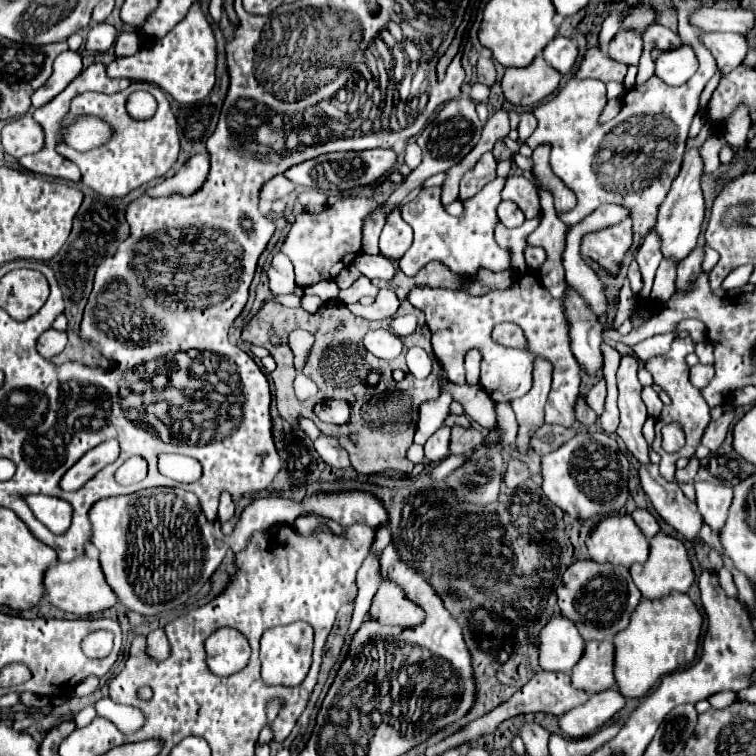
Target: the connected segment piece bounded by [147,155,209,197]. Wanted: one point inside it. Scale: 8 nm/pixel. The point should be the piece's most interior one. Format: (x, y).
(189, 179)

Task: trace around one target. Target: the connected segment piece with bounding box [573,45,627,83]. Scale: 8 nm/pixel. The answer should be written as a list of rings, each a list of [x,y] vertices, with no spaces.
[[[597,45],[587,49],[587,53],[583,55],[581,59],[581,65],[577,69],[577,73],[573,75],[575,79],[585,79],[585,77],[591,77],[591,79],[599,79],[603,83],[609,83],[609,81],[621,81],[624,80],[625,73],[627,73],[627,67],[615,59],[611,59],[605,51],[601,51]]]

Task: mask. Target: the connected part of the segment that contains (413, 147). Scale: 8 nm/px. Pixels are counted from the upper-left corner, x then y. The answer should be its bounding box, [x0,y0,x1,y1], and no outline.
[405,141,421,169]

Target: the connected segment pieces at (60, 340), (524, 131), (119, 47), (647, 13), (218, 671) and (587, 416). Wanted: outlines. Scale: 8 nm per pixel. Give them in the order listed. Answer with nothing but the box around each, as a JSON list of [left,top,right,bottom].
[[37,329,67,359],[519,113,537,143],[115,31,141,57],[625,9,653,29],[205,627,249,675],[575,395,597,425]]

